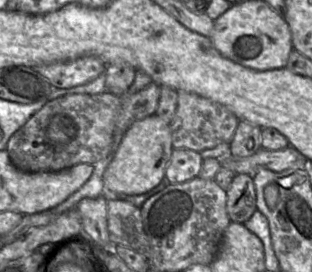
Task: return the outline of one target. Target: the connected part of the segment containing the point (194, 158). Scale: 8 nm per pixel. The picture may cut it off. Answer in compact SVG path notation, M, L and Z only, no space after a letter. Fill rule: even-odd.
M174 148L166 167L165 180L178 184L199 176L203 158L200 152L188 148Z

